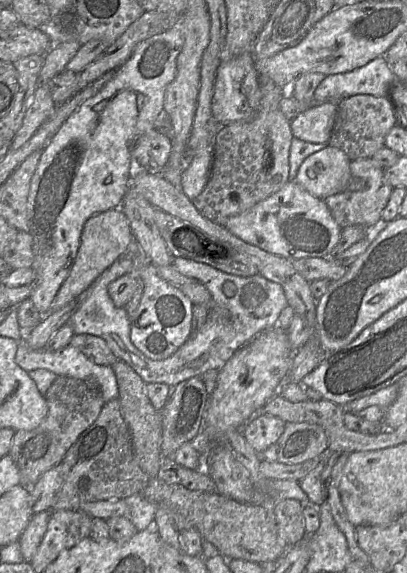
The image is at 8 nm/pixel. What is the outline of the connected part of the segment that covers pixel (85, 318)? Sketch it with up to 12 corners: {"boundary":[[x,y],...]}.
{"boundary":[[120,257],[88,288],[68,323],[74,334],[105,340],[132,361],[131,323],[108,285],[134,272],[134,257]]}

